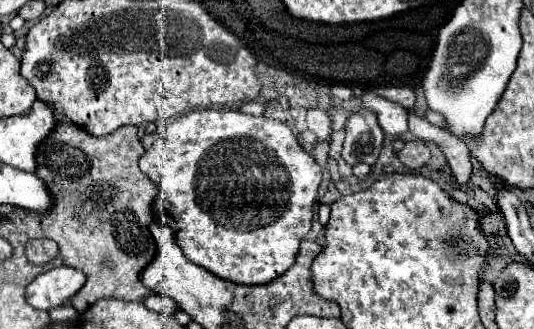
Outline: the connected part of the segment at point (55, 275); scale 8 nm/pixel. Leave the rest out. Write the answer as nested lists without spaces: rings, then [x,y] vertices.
[[[71,266],[51,268],[39,274],[27,286],[27,302],[33,308],[49,310],[61,304],[67,304],[69,298],[85,284],[85,274]]]

